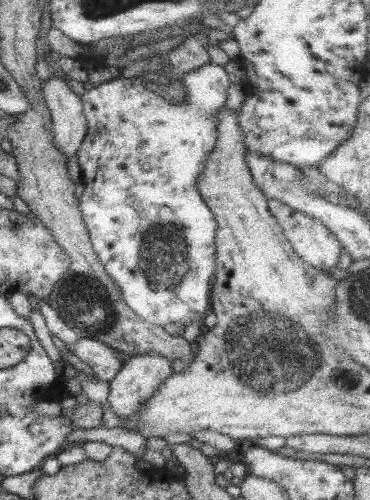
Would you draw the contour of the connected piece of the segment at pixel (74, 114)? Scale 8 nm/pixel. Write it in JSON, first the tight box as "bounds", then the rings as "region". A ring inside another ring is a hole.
{"bounds":[42,76,87,155],"region":[[[58,76],[44,81],[42,93],[53,121],[55,144],[67,155],[76,155],[87,134],[87,119],[80,96]]]}

